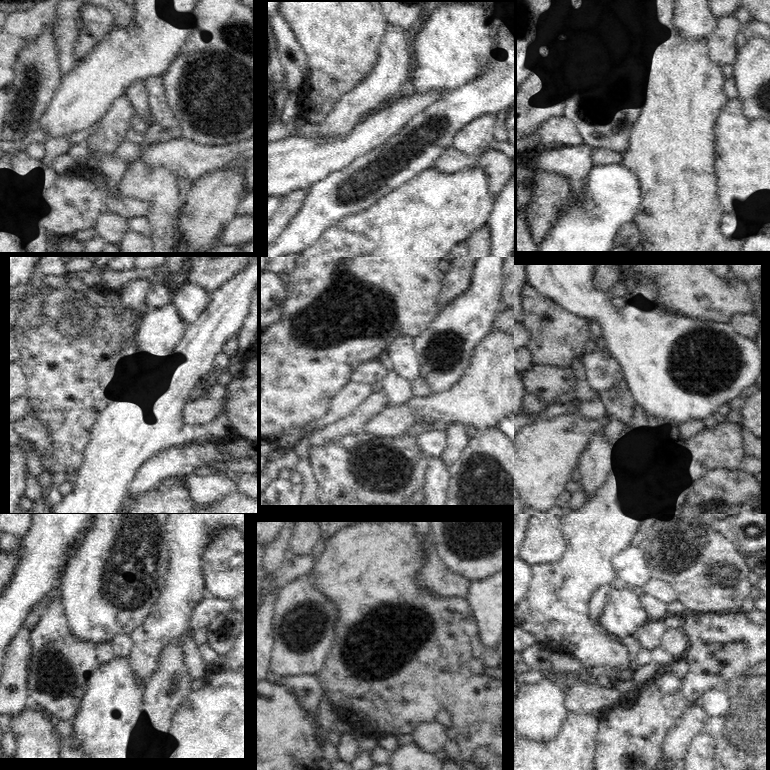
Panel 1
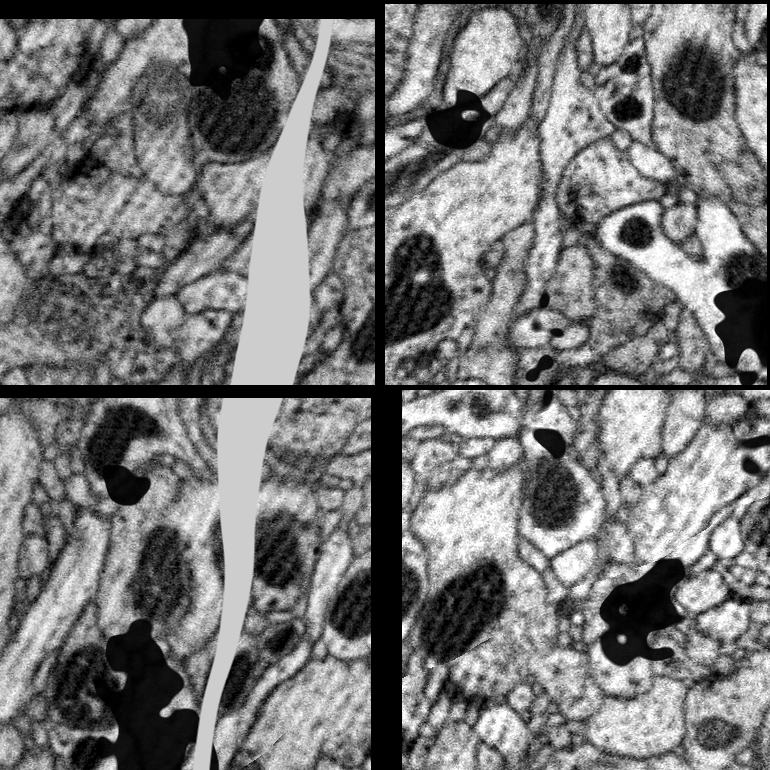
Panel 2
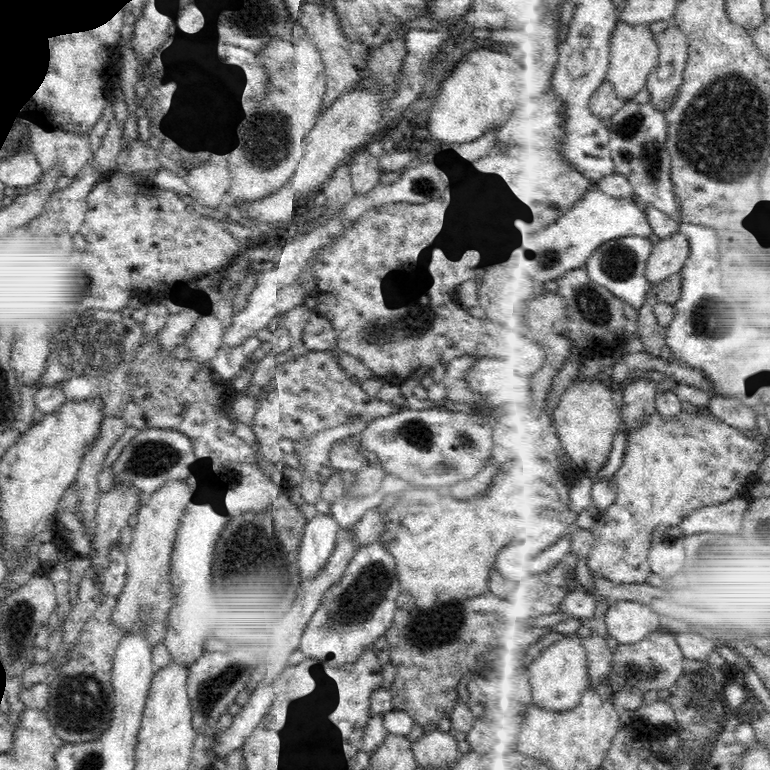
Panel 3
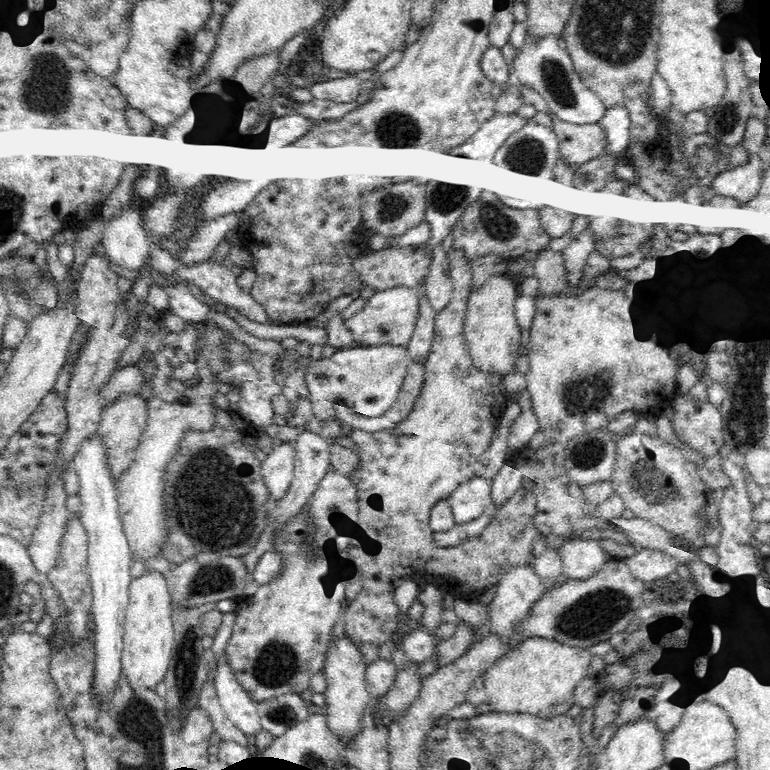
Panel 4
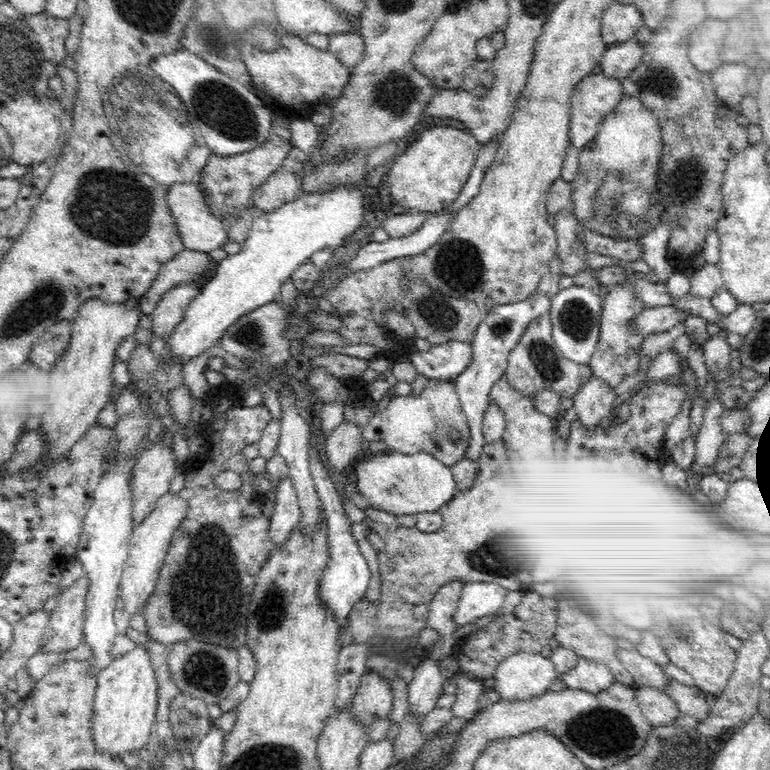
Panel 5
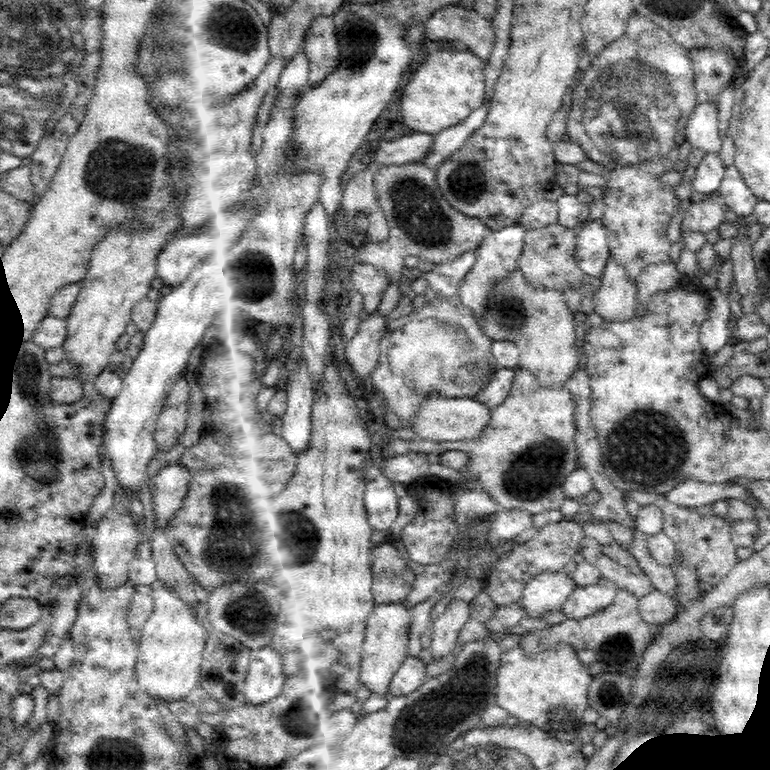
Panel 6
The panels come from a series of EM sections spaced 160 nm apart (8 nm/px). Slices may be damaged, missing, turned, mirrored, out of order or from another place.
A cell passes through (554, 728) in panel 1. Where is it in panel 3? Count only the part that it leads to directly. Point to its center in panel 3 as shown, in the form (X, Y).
(560, 678)

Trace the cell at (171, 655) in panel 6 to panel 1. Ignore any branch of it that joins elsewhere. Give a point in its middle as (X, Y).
(110, 724)

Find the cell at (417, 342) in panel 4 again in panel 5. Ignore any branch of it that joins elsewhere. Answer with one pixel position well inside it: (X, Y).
(499, 333)

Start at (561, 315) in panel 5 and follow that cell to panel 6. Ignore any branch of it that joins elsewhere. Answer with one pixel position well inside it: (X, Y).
(592, 247)

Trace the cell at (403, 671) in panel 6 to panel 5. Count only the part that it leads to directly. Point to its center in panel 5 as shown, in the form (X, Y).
(377, 756)

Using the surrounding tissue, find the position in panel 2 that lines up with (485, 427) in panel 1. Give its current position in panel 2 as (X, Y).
(550, 418)

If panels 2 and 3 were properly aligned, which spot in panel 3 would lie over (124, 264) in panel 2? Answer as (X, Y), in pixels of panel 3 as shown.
(153, 299)

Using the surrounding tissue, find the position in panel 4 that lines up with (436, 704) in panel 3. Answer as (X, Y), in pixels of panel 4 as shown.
(387, 645)

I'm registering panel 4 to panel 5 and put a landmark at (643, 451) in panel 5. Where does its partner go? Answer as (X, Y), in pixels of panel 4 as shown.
(612, 273)

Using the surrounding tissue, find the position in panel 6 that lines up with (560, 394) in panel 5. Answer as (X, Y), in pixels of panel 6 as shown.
(579, 307)

